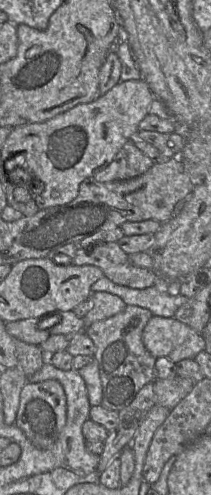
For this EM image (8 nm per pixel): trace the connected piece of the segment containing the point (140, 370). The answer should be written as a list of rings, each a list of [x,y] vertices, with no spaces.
[[[135,305],[126,308],[105,320],[97,321],[86,328],[85,333],[95,345],[94,359],[97,361],[103,387],[102,406],[112,411],[127,407],[140,389],[155,379],[155,361],[142,341],[142,333],[151,311]]]

